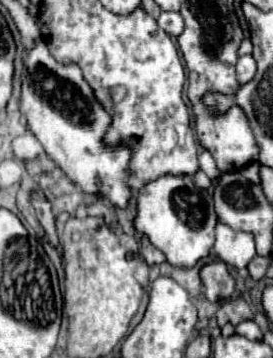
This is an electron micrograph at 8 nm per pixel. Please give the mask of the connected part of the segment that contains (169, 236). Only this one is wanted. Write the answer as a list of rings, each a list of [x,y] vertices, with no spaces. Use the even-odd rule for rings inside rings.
[[[165,175],[153,183],[147,183],[139,191],[137,209],[139,209],[139,213],[135,217],[135,229],[145,233],[149,237],[149,241],[159,251],[165,253],[165,257],[171,265],[189,269],[189,267],[197,265],[199,259],[203,259],[211,253],[213,243],[215,243],[215,223],[217,223],[213,201],[209,197],[209,191],[203,191],[203,189],[197,189],[191,185],[191,177],[187,177],[187,175]],[[183,193],[187,193],[187,195],[199,193],[199,217],[195,217],[195,213],[191,215],[191,211],[177,213],[175,195],[183,195]]]

